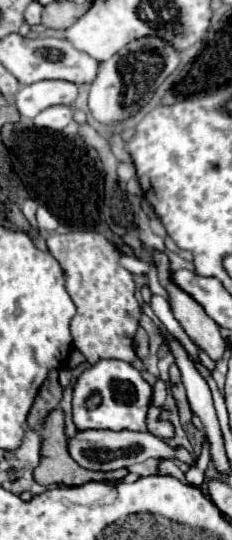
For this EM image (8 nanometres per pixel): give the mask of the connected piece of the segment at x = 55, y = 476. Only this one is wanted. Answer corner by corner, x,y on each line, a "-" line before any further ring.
53,409
45,423
45,439
43,439
43,447
41,447
41,463
35,469
35,481
39,485
83,485
87,481
107,481
107,483
115,483
119,479
123,479
127,475
127,469
117,469
117,471
107,471
107,473
99,473
99,471
87,471
83,467
79,467
79,463
75,463
75,459
71,459
69,451
67,451
67,435
65,435
65,413
61,409

